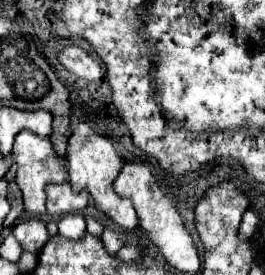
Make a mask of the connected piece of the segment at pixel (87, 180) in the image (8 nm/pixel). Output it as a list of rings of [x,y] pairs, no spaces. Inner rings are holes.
[[[78,122],[76,128],[72,130],[72,136],[68,140],[68,148],[66,148],[66,166],[68,166],[68,172],[70,172],[70,184],[72,184],[72,190],[74,192],[80,192],[80,190],[88,190],[90,196],[94,198],[96,206],[106,214],[110,216],[120,228],[124,230],[132,230],[138,226],[138,216],[134,212],[134,206],[132,206],[132,200],[126,200],[122,196],[118,196],[112,188],[112,182],[116,178],[116,174],[120,172],[122,168],[122,160],[118,156],[118,152],[114,150],[112,142],[94,132],[86,122]]]

